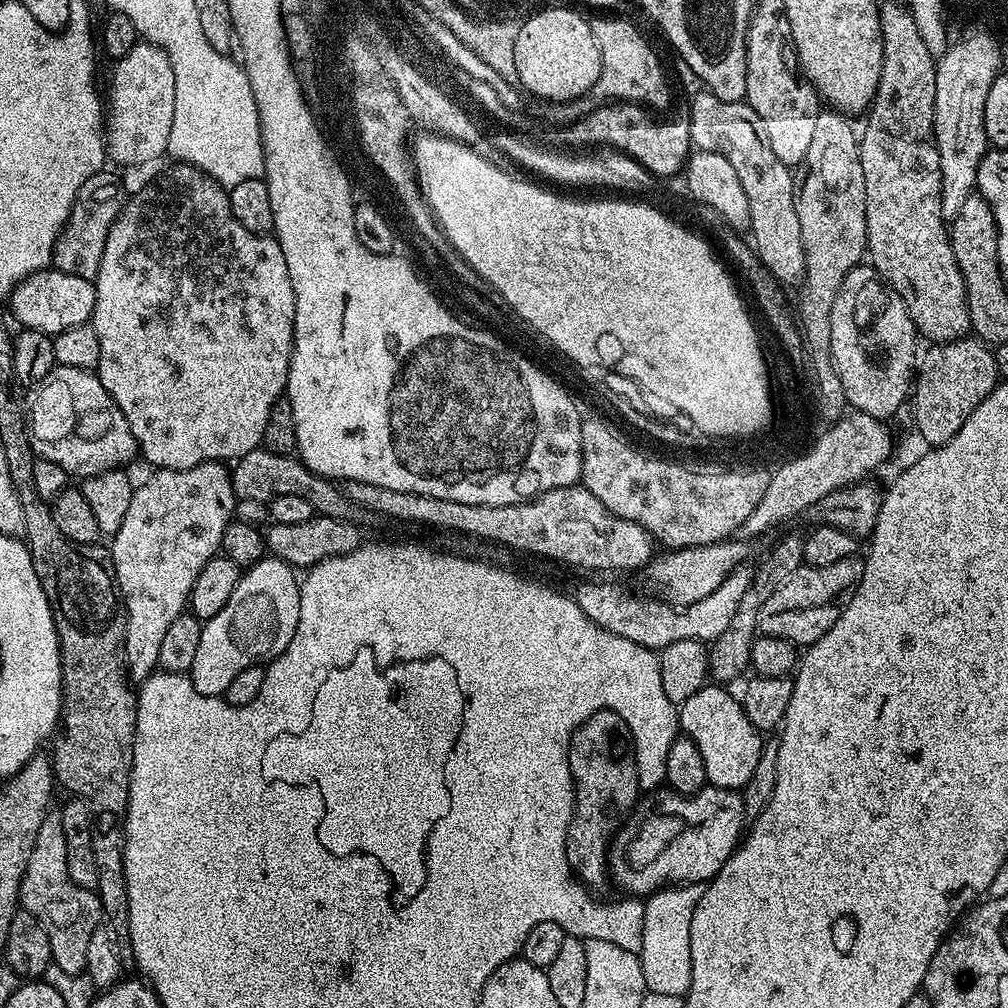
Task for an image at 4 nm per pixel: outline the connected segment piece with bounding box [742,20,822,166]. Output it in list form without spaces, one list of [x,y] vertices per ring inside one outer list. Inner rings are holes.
[[[760,20],[757,24],[755,21],[754,30],[749,31],[742,56],[742,73],[745,76],[742,92],[754,114],[758,114],[759,125],[773,154],[787,166],[800,166],[804,163],[806,150],[810,150],[810,134],[814,134],[814,121],[822,110],[822,101],[815,88],[797,75],[794,68],[792,73],[784,44],[768,33],[771,28],[770,21]]]

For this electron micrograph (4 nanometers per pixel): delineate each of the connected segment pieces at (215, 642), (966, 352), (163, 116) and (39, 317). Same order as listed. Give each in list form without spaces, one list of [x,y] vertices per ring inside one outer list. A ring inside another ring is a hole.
[[[271,554],[265,555],[263,560],[247,569],[236,581],[236,585],[232,587],[232,593],[228,595],[227,602],[215,609],[209,615],[213,615],[209,620],[203,621],[198,650],[195,651],[190,671],[192,685],[207,696],[223,697],[236,674],[242,674],[252,665],[259,665],[262,661],[260,659],[264,659],[264,662],[271,662],[276,659],[278,654],[282,654],[282,650],[286,650],[286,646],[290,646],[290,638],[294,638],[294,630],[298,626],[300,586],[301,581],[298,579],[297,569],[286,563],[285,560],[279,560]]]
[[[975,338],[932,344],[929,349],[925,356],[923,353],[914,376],[910,408],[912,404],[917,434],[928,446],[939,446],[950,442],[950,438],[962,430],[966,418],[970,418],[977,406],[995,390],[998,377],[993,349]]]
[[[137,42],[124,56],[115,61],[116,69],[112,72],[112,101],[106,104],[106,152],[120,164],[148,164],[151,160],[156,160],[161,155],[167,153],[168,143],[170,142],[170,122],[174,122],[174,102],[175,102],[175,78],[171,70],[170,58],[160,45],[149,42]]]
[[[45,270],[30,274],[22,283],[17,284],[10,297],[10,312],[15,323],[17,320],[24,328],[55,334],[70,330],[70,326],[89,323],[95,298],[96,286],[93,281],[59,270]]]

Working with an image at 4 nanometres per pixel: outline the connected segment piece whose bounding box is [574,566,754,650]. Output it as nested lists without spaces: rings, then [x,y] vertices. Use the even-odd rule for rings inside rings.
[[[741,566],[725,576],[724,581],[712,594],[693,604],[677,606],[655,595],[639,596],[620,584],[608,580],[588,580],[574,591],[576,605],[586,613],[599,628],[610,634],[621,636],[637,648],[657,650],[680,644],[683,640],[705,640],[711,642],[721,636],[730,626],[734,614],[740,608],[744,595],[751,589],[753,569]]]

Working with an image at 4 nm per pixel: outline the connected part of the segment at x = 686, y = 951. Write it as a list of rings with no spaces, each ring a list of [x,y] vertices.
[[[696,884],[671,885],[651,893],[644,903],[642,946],[638,953],[643,981],[650,994],[674,994],[683,997],[692,977],[690,958],[690,922],[703,887]]]

